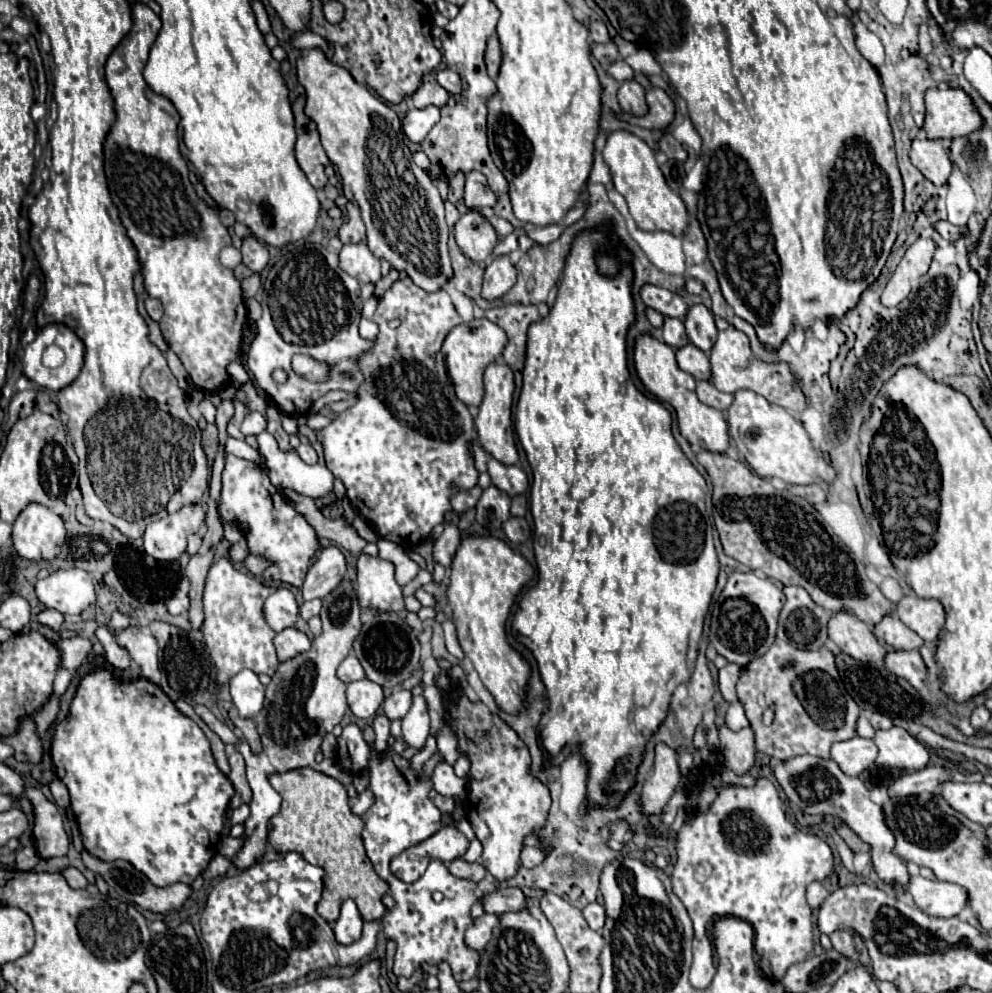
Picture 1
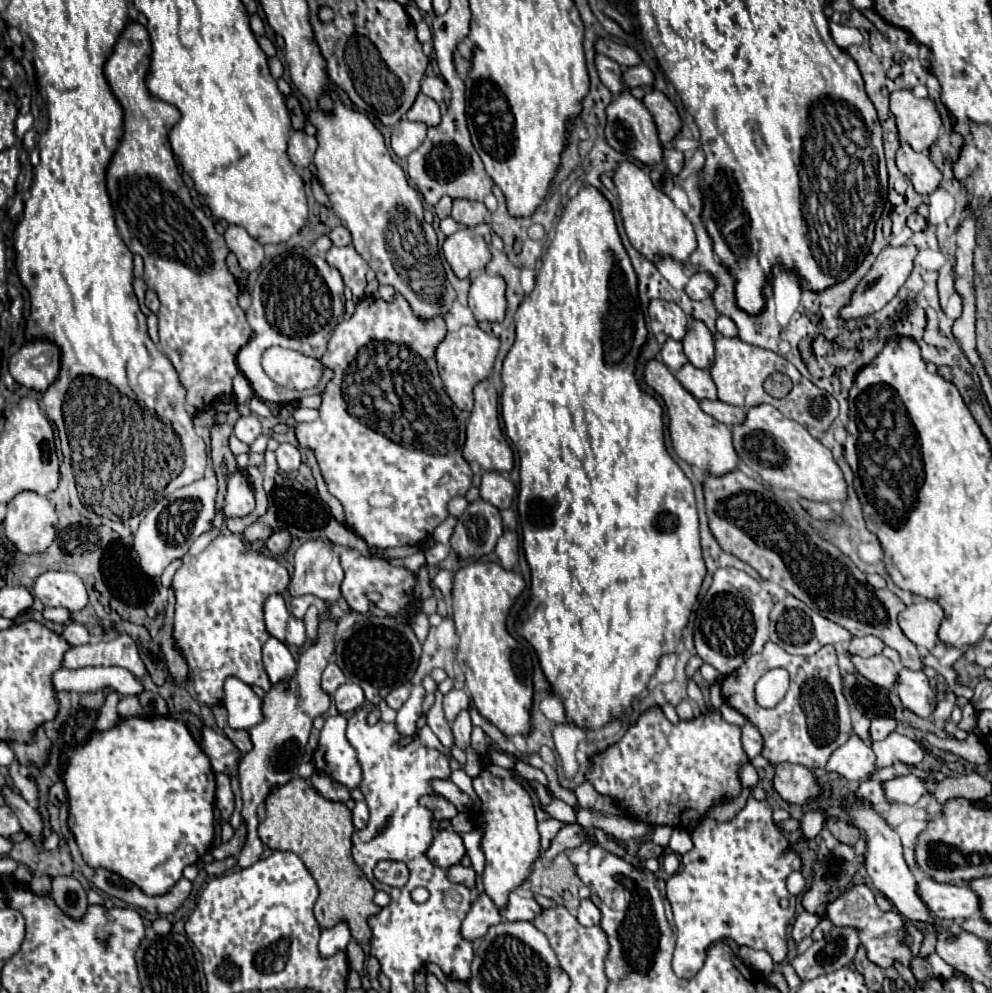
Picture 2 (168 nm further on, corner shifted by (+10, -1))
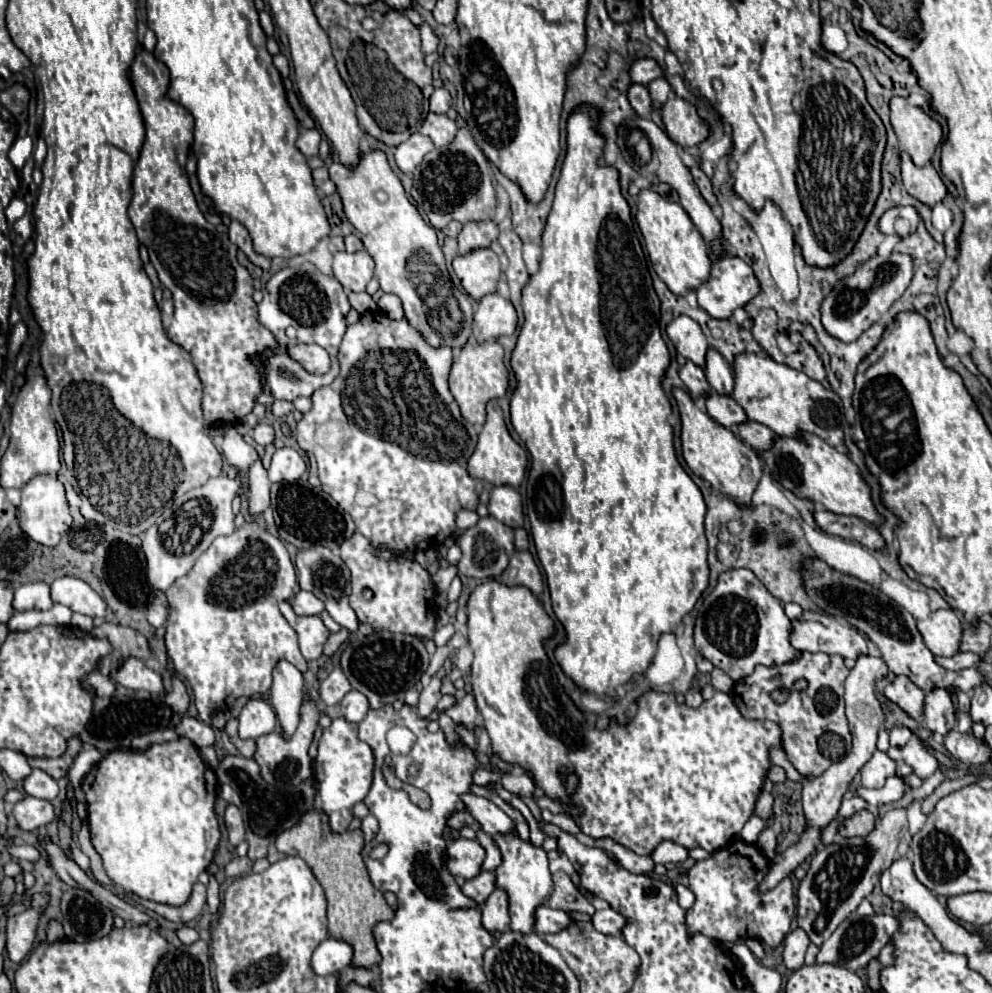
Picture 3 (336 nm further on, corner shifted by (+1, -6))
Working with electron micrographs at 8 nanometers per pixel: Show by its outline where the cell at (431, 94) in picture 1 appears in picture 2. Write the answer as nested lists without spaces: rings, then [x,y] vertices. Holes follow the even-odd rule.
[[[419,93],[415,103],[413,103],[413,107],[407,111],[407,119],[411,119],[411,121],[423,121],[429,127],[437,125],[439,119],[441,119],[439,105],[433,99],[429,99],[427,95]]]

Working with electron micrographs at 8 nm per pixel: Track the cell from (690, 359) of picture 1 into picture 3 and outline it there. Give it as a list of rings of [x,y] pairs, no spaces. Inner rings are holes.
[[[712,392],[706,398],[706,406],[708,406],[708,414],[724,428],[736,428],[736,426],[748,422],[746,412],[742,412],[742,408],[736,404],[736,400],[732,396],[720,396],[720,394]]]

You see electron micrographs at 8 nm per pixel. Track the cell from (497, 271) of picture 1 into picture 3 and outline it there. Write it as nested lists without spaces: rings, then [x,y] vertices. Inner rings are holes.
[[[488,294],[478,302],[478,310],[474,314],[474,340],[478,344],[500,336],[512,336],[514,330],[516,310],[510,300],[500,294]]]

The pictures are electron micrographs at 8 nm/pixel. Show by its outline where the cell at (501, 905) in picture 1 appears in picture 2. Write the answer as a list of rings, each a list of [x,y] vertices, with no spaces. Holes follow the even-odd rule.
[[[511,893],[509,903],[503,909],[499,909],[499,913],[507,921],[533,921],[535,915],[541,913],[541,907],[537,905],[535,899],[523,899]]]

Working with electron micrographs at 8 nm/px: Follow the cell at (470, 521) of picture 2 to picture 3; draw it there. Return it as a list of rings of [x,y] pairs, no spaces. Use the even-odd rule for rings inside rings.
[[[492,516],[480,518],[480,522],[474,528],[468,528],[466,534],[458,540],[458,546],[462,550],[462,560],[458,562],[458,570],[464,576],[478,578],[478,580],[490,580],[490,578],[500,576],[506,570],[510,556],[514,556],[514,552],[516,552],[514,530]]]

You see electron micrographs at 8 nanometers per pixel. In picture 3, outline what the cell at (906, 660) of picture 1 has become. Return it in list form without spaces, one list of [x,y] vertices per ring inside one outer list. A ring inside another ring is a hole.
[[[934,688],[932,692],[926,694],[926,704],[924,704],[924,720],[926,726],[936,732],[946,736],[954,728],[954,706],[946,690]]]

